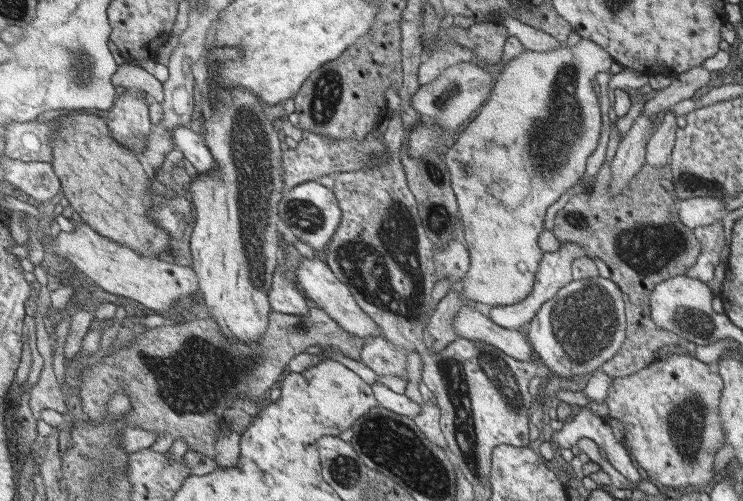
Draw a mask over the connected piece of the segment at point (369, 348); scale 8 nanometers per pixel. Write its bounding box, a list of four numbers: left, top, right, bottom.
[359,337,408,381]

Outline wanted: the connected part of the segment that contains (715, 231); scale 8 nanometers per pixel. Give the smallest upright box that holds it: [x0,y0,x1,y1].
[683,221,724,283]

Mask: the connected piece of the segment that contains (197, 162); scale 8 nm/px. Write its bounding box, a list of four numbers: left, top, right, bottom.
[171,126,216,176]

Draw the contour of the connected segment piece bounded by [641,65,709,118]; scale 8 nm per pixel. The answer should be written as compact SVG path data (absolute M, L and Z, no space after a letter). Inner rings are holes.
M697 65L668 79L668 86L655 89L653 97L647 99L641 112L655 118L657 112L667 110L668 106L673 106L680 100L691 98L697 88L701 88L709 81L709 71L701 65Z

